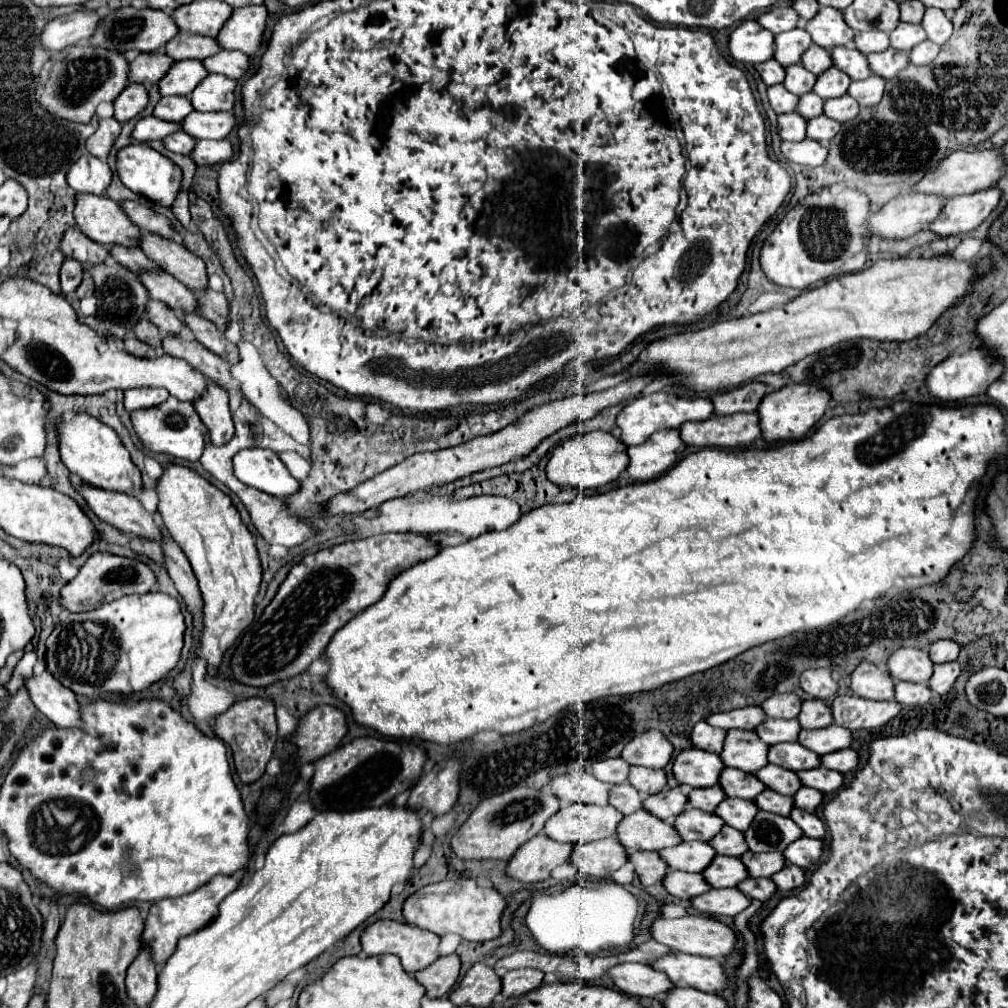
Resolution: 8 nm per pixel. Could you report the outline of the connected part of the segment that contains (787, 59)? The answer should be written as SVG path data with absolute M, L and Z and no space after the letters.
M791 29L775 35L775 59L783 65L795 65L801 61L801 55L813 43L811 35L805 29Z

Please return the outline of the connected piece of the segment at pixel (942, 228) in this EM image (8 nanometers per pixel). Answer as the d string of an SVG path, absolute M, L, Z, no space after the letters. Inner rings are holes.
M989 187L971 195L951 197L947 199L939 217L929 225L929 231L939 237L969 233L989 217L989 213L997 207L999 197L1001 191L997 187Z

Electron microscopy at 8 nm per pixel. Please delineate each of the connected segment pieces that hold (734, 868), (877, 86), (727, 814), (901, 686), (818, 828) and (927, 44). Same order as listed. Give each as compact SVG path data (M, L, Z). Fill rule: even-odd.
M717 855L715 861L711 861L711 865L703 871L703 877L711 887L737 887L749 877L749 873L739 857Z
M871 75L867 79L861 81L853 81L849 85L849 95L853 99L859 101L859 105L877 105L883 97L883 89L885 89L885 79L879 75Z
M727 797L723 801L723 805L719 805L715 809L715 813L719 817L723 817L723 821L727 825L731 825L733 829L739 831L747 831L749 825L753 823L755 815L759 813L759 807L755 801L747 801L747 799L737 799L737 797Z
M895 683L895 701L901 705L925 705L931 697L927 683Z
M795 807L791 811L791 819L803 829L803 833L807 837L813 837L813 839L823 839L825 837L825 823L815 813L807 813L807 811Z
M925 39L923 43L919 43L919 45L915 45L913 49L911 49L911 63L913 65L927 65L927 63L931 63L935 57L937 57L937 53L939 53L939 45L935 45L933 41L929 41L929 39Z

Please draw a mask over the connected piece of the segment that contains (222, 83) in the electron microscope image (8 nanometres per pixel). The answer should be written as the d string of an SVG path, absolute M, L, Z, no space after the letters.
M219 73L207 75L191 93L195 111L231 111L235 105L235 79Z

